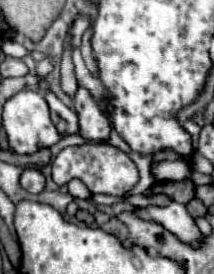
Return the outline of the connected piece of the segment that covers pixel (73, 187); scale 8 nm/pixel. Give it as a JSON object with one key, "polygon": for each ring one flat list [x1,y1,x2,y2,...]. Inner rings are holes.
{"polygon":[[70,180,70,182,66,184,66,188,68,188,68,192,70,192,74,198,80,198,80,200,90,200,90,198,92,198,92,192,90,192,80,180]]}

